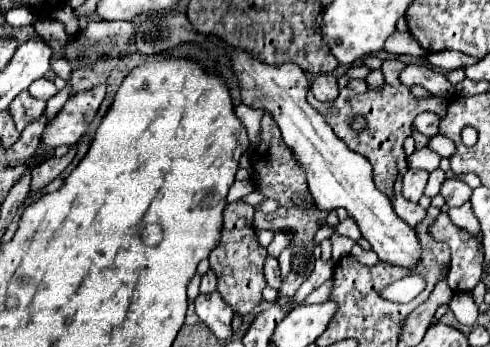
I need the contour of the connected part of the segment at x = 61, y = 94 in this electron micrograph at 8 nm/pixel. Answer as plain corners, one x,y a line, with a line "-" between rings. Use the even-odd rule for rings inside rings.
65,86
65,88
63,88
63,90
59,90
51,100
47,100
45,116
47,116
49,120
53,120
53,118
55,118
55,114
57,114
57,112
63,108
63,104
69,100
69,96
71,96
71,94
69,94
69,90
71,90
71,88
69,88
69,86

